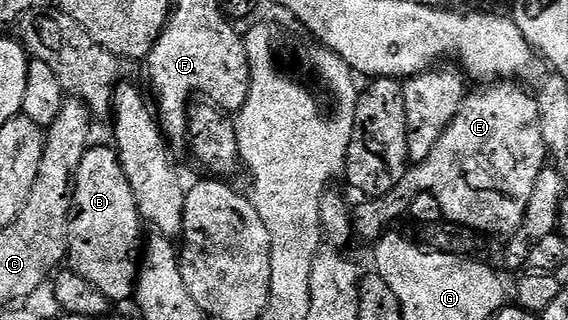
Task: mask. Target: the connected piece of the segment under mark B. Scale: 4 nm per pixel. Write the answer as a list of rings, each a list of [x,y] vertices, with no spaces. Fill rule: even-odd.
[[[104,145],[97,147],[90,147],[86,151],[86,155],[82,155],[82,163],[76,172],[76,179],[72,187],[72,216],[68,219],[68,256],[66,258],[67,264],[70,266],[71,272],[82,275],[82,279],[86,279],[86,283],[94,283],[94,287],[98,287],[98,291],[102,291],[102,295],[106,295],[106,299],[110,303],[116,301],[133,300],[136,292],[136,275],[138,272],[138,254],[142,249],[142,237],[140,241],[140,225],[142,226],[142,218],[136,200],[134,199],[134,191],[130,191],[130,182],[126,180],[126,171],[122,171],[122,163],[120,162],[120,154],[116,152],[115,148]]]

